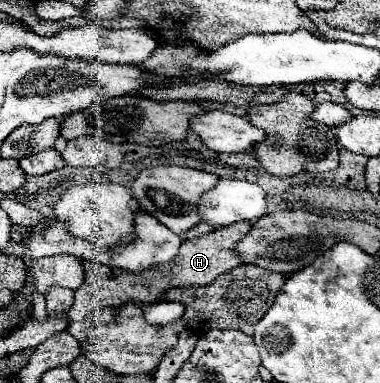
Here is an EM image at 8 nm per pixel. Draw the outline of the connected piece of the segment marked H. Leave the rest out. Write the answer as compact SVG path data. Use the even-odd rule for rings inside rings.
M237 223L237 225L223 227L223 229L215 229L197 241L183 241L179 255L173 261L169 261L165 265L155 265L139 275L123 271L123 269L99 265L99 263L85 259L83 261L85 263L85 281L75 291L75 301L67 315L71 321L81 321L87 315L91 315L93 311L99 311L105 307L117 307L117 305L123 305L133 299L139 303L159 303L163 293L173 287L209 285L209 283L213 283L213 279L217 275L241 265L237 243L241 241L241 237L245 237L249 233L249 229L253 229L253 225L255 223Z

